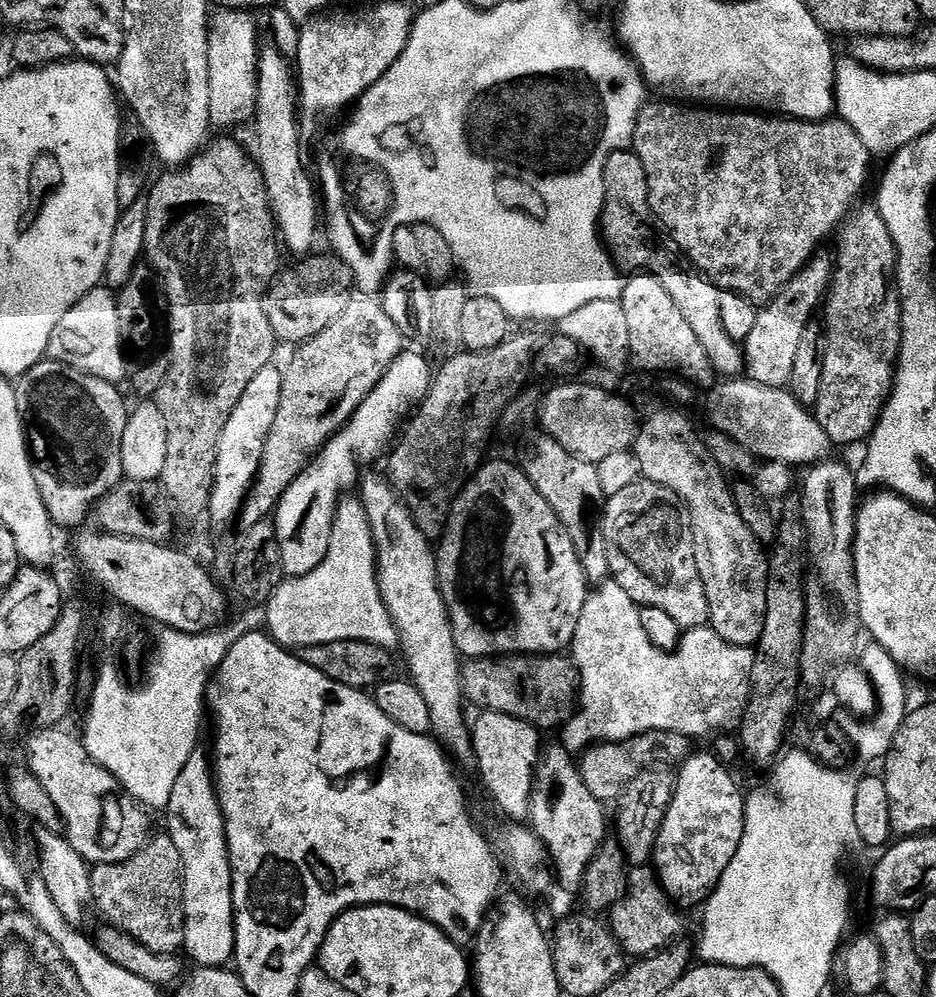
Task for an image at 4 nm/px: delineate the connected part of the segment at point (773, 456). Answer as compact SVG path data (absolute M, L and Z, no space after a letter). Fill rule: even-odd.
M732 378L717 383L707 396L706 412L710 426L738 442L747 453L756 454L760 460L806 468L829 459L833 453L834 445L825 428L785 387L766 386L747 378Z

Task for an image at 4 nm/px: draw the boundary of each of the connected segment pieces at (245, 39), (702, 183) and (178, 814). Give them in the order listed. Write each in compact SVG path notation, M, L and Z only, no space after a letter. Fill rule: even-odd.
M224 10L219 13L221 16L213 15L210 20L210 31L208 34L208 69L210 70L210 118L213 125L240 124L243 120L251 121L256 110L256 71L258 45L256 46L256 24L251 20L249 13L244 10Z
M680 102L648 104L634 117L636 129L630 144L642 162L648 179L648 204L652 215L672 231L676 244L693 260L695 267L721 291L738 292L756 307L761 308L779 294L781 289L810 261L817 248L849 214L872 172L874 157L866 150L862 138L848 123L839 118L826 120L794 120L779 114L757 114L752 110L713 110L708 106L685 106Z
M204 750L190 754L182 774L174 782L174 791L166 809L168 815L168 835L182 854L184 867L184 947L183 951L193 960L192 964L205 968L218 968L227 965L236 954L236 911L232 901L232 861L228 850L224 815L220 800L216 796L214 764Z

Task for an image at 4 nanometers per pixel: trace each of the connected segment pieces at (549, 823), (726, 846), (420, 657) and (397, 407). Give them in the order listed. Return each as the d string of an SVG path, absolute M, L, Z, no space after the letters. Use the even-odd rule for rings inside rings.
M556 742L549 748L547 745L543 749L538 765L532 802L528 805L527 823L544 844L544 851L548 853L551 867L558 878L566 878L566 870L572 870L574 880L576 880L576 876L580 876L580 872L582 872L582 879L586 878L590 862L596 857L610 832L610 816L609 813L608 816L604 813L604 808L606 808L605 801L594 798L594 794L590 794L586 784L582 782L577 757L569 752L563 743Z
M712 750L693 751L692 755L678 768L676 793L660 827L654 853L654 867L664 893L684 910L696 907L699 909L715 892L722 874L726 874L730 862L734 862L734 854L738 854L738 846L742 842L746 796L743 791L740 793L735 778L728 772L731 772L729 765L719 760Z
M365 471L359 477L358 499L368 515L372 541L376 547L376 581L394 629L395 639L400 640L404 660L408 663L407 679L422 694L430 710L431 735L457 761L473 759L472 733L469 721L464 721L464 689L460 687L462 657L456 649L448 607L440 592L436 574L437 553L428 545L425 531L412 517L395 488L383 475Z
M411 350L401 352L374 390L370 390L365 400L356 407L352 419L324 445L319 455L286 490L274 513L276 542L285 577L310 574L310 570L314 570L322 558L326 558L326 550L330 550L336 505L347 493L344 491L357 483L362 472L356 463L359 460L372 460L379 452L389 451L401 431L402 421L426 398L433 375L434 368L428 365L426 357Z

